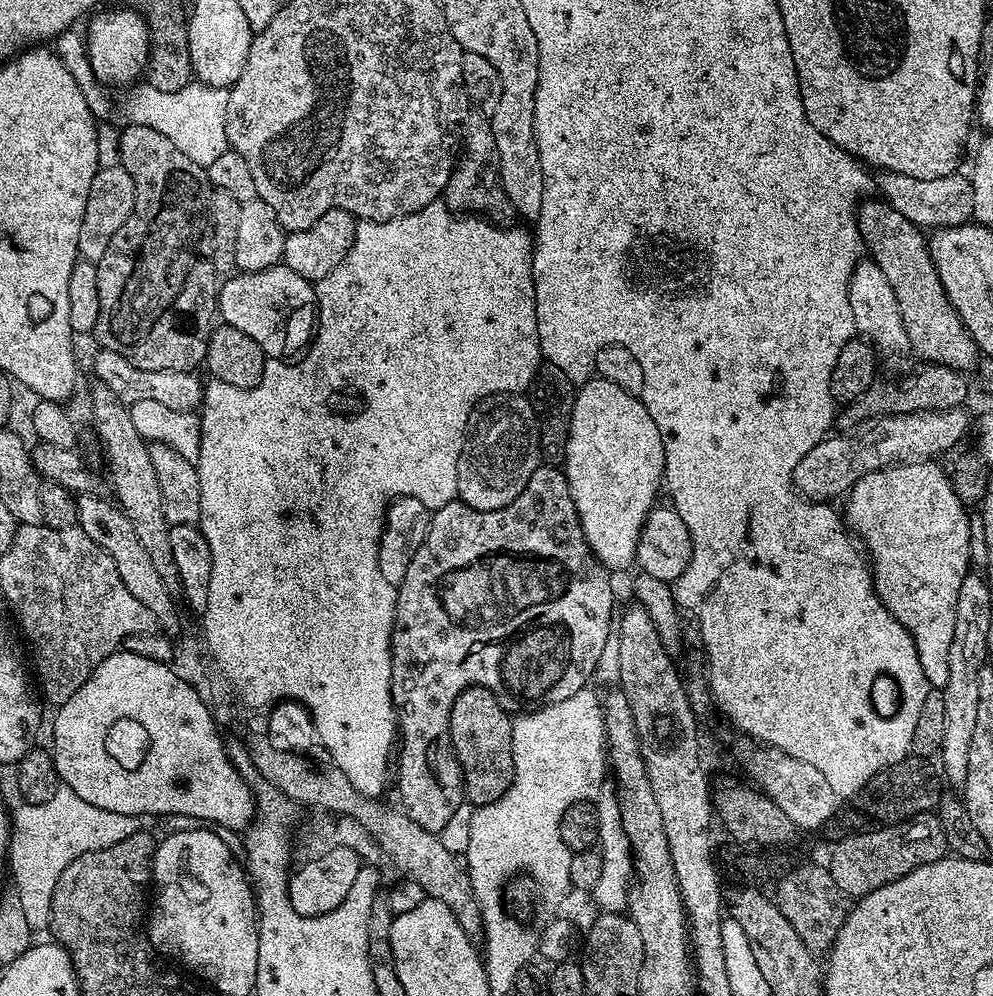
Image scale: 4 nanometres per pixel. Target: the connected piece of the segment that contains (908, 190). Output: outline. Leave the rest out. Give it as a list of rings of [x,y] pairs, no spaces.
[[[884,172],[881,180],[878,180],[878,188],[884,191],[881,192],[883,199],[887,200],[890,207],[898,210],[898,214],[906,214],[906,218],[921,229],[949,228],[969,223],[974,214],[972,181],[967,175],[960,175],[953,174],[942,178],[919,180],[910,178],[906,174]]]

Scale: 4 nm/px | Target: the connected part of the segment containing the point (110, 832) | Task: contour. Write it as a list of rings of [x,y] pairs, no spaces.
[[[63,786],[56,788],[54,794],[47,802],[37,804],[21,803],[20,809],[13,811],[10,816],[12,826],[12,838],[8,843],[7,867],[12,868],[12,884],[14,895],[18,902],[22,902],[22,910],[26,922],[32,927],[33,933],[47,929],[52,922],[52,899],[54,898],[54,886],[58,886],[58,878],[62,878],[62,870],[74,862],[82,854],[90,854],[94,850],[106,850],[106,846],[114,846],[130,834],[138,830],[137,817],[126,814],[114,814],[114,810],[102,810],[98,806],[90,806],[83,798],[78,798],[74,790]]]

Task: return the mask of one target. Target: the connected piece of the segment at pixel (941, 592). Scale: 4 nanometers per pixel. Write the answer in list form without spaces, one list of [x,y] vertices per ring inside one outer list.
[[[931,459],[909,460],[899,464],[889,464],[887,468],[882,470],[874,470],[870,474],[866,474],[866,478],[858,478],[856,485],[847,492],[847,500],[848,505],[842,508],[842,515],[849,529],[858,537],[859,543],[870,561],[872,583],[876,586],[878,598],[883,602],[884,608],[890,610],[890,614],[894,614],[894,618],[898,618],[898,622],[902,622],[902,626],[906,626],[910,638],[914,638],[918,662],[922,662],[922,674],[925,681],[933,689],[943,690],[950,678],[950,642],[954,639],[954,618],[958,610],[958,590],[962,590],[962,582],[970,575],[970,531],[967,526],[969,513],[966,511],[965,504],[958,498],[958,494],[954,494],[943,467]]]

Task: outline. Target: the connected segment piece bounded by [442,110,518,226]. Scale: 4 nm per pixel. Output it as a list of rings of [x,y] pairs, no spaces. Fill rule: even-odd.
[[[472,110],[464,118],[462,155],[452,170],[450,182],[444,187],[442,200],[456,214],[475,214],[497,226],[517,223],[514,202],[506,198],[506,190],[500,185],[500,155],[498,142],[494,142],[492,122],[482,112]]]

